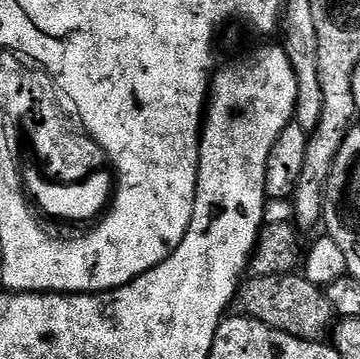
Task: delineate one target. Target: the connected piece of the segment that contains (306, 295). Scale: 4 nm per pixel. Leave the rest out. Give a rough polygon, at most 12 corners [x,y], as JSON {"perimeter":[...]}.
{"perimeter":[[301,273],[246,278],[235,303],[271,329],[324,340],[326,292]]}

